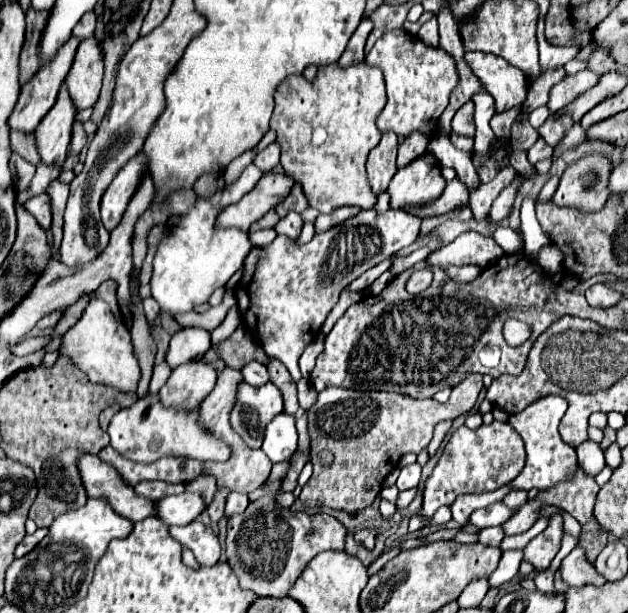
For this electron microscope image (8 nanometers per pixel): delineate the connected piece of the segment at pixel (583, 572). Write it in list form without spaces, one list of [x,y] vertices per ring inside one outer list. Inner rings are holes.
[[[576,547],[574,551],[570,551],[562,559],[560,571],[562,571],[562,579],[572,587],[580,587],[584,583],[592,583],[592,585],[604,585],[606,583],[606,579],[602,575],[598,575],[594,565],[588,563],[588,559],[584,557],[582,547]]]

